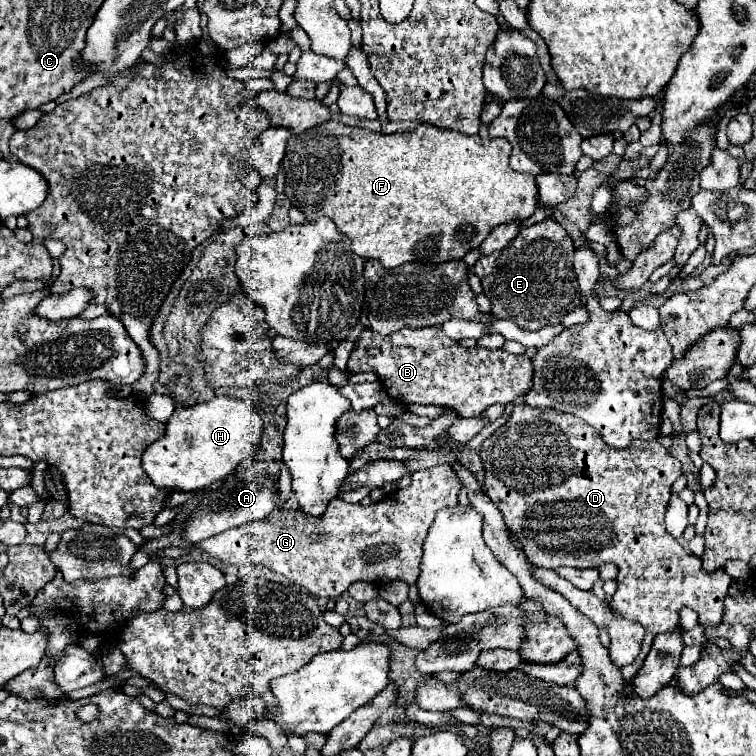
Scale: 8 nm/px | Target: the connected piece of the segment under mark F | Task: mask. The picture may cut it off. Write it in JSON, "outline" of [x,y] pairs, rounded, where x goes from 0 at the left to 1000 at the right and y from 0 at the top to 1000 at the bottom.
{"outline":[[[437,159],[429,164],[421,164],[418,169],[410,169],[407,175],[399,177],[386,177],[378,193],[378,204],[373,212],[373,222],[378,230],[378,259],[392,272],[397,280],[402,280],[407,294],[415,294],[423,286],[434,286],[442,291],[444,302],[463,315],[466,331],[479,339],[479,341],[497,341],[508,349],[508,354],[524,354],[534,347],[558,347],[558,349],[577,349],[577,347],[593,347],[593,344],[608,344],[614,341],[624,328],[635,325],[648,304],[659,296],[669,296],[677,291],[696,291],[706,283],[709,278],[709,265],[712,265],[712,251],[706,243],[704,233],[693,233],[683,225],[675,222],[675,205],[677,194],[672,185],[667,183],[643,183],[638,185],[635,180],[614,180],[608,175],[598,172],[585,172],[571,164],[556,164],[545,175],[526,175],[526,177],[505,177],[505,175],[492,175],[481,169],[466,169],[452,161]]]}

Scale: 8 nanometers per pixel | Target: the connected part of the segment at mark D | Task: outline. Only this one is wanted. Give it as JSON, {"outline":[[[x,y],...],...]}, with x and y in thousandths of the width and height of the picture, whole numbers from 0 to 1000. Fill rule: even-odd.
{"outline":[[[688,534],[680,540],[675,556],[640,582],[635,606],[643,627],[643,653],[664,677],[669,696],[688,714],[704,746],[730,754],[741,749],[791,751],[802,743],[815,746],[817,780],[810,788],[812,812],[849,825],[862,839],[892,836],[899,828],[897,807],[902,802],[918,804],[931,831],[944,831],[952,825],[958,788],[968,772],[968,765],[958,754],[931,757],[926,738],[907,730],[897,714],[881,704],[878,677],[886,661],[886,643],[902,627],[902,614],[870,582],[839,582],[833,593],[815,595],[799,587],[794,574],[765,550]],[[704,571],[720,571],[720,577],[741,582],[741,587],[757,598],[757,614],[762,614],[751,616],[751,624],[738,624],[738,635],[733,635],[730,646],[709,646],[709,651],[688,646],[688,614],[683,614],[683,587],[688,587],[688,577],[704,577]]]}

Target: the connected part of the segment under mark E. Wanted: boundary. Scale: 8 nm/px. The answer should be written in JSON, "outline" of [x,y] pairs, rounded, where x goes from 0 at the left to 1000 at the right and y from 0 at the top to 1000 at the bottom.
{"outline":[[[730,288],[693,302],[672,325],[638,339],[627,362],[640,378],[640,389],[651,399],[651,415],[677,423],[693,437],[714,437],[741,429],[741,423],[767,405],[767,381],[757,354],[759,323],[749,304]]]}

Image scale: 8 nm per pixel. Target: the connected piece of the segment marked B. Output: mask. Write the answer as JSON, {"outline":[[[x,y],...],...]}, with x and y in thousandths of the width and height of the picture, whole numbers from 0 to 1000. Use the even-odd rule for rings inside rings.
{"outline":[[[582,431],[569,434],[532,434],[519,442],[497,442],[492,437],[479,437],[468,452],[468,463],[460,476],[460,492],[495,492],[505,505],[516,526],[532,534],[579,534],[593,537],[606,545],[608,553],[635,550],[646,537],[661,532],[675,534],[688,526],[704,511],[704,474],[683,471],[664,460],[614,460],[598,447],[593,447]]]}

